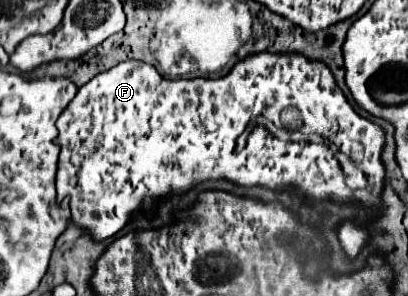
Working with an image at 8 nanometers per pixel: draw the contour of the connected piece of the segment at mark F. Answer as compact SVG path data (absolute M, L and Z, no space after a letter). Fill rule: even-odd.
M300 52L248 54L222 78L192 80L168 80L162 78L152 64L126 60L96 74L90 82L80 86L74 100L56 120L56 128L56 144L60 146L56 202L60 204L66 196L70 198L70 222L86 232L94 242L102 242L118 234L134 218L134 214L142 214L146 220L152 220L162 200L184 196L204 180L228 180L244 188L264 186L272 192L294 194L310 206L322 200L348 204L350 198L350 202L356 202L358 198L346 186L346 176L336 158L336 152L350 154L354 140L364 144L364 158L354 166L362 170L370 182L364 190L366 194L362 194L358 202L362 204L362 210L372 212L370 220L376 220L382 214L382 190L386 184L386 166L382 162L386 138L384 128L354 112L338 88L334 74L322 60L310 60ZM286 106L296 106L302 112L300 128L288 130L282 126L280 110ZM252 118L258 118L258 124L250 130L244 150L236 154L236 138L246 130Z

